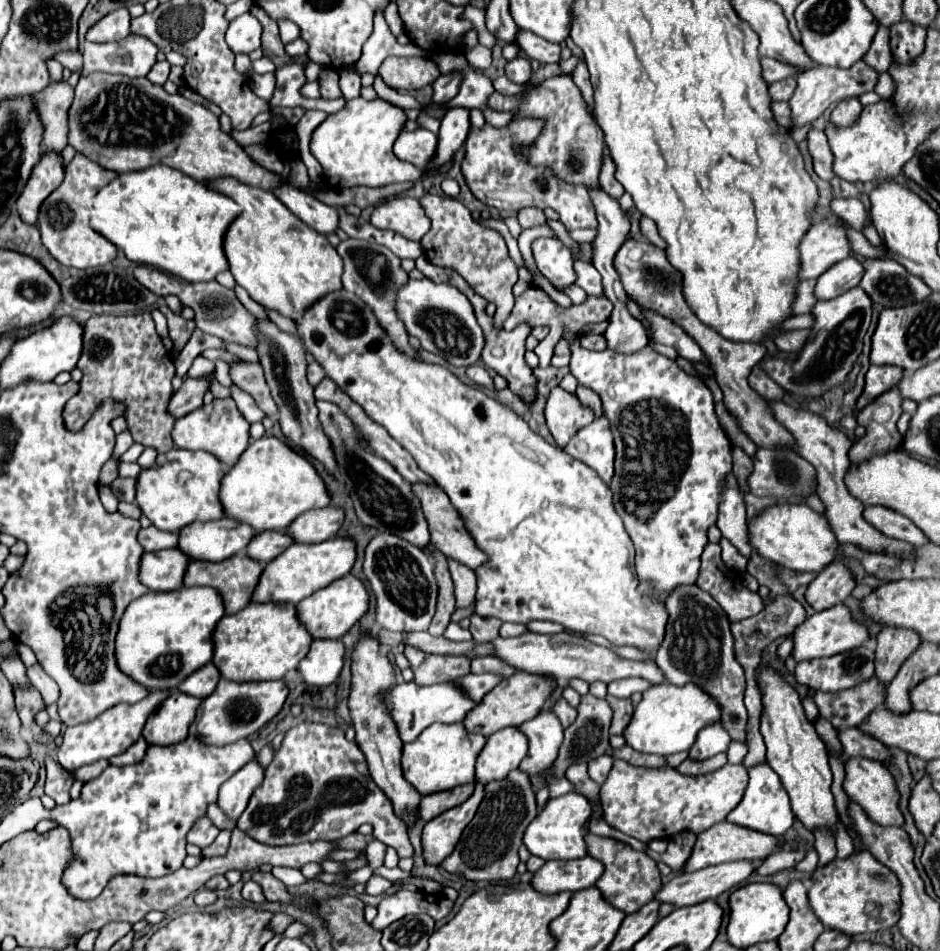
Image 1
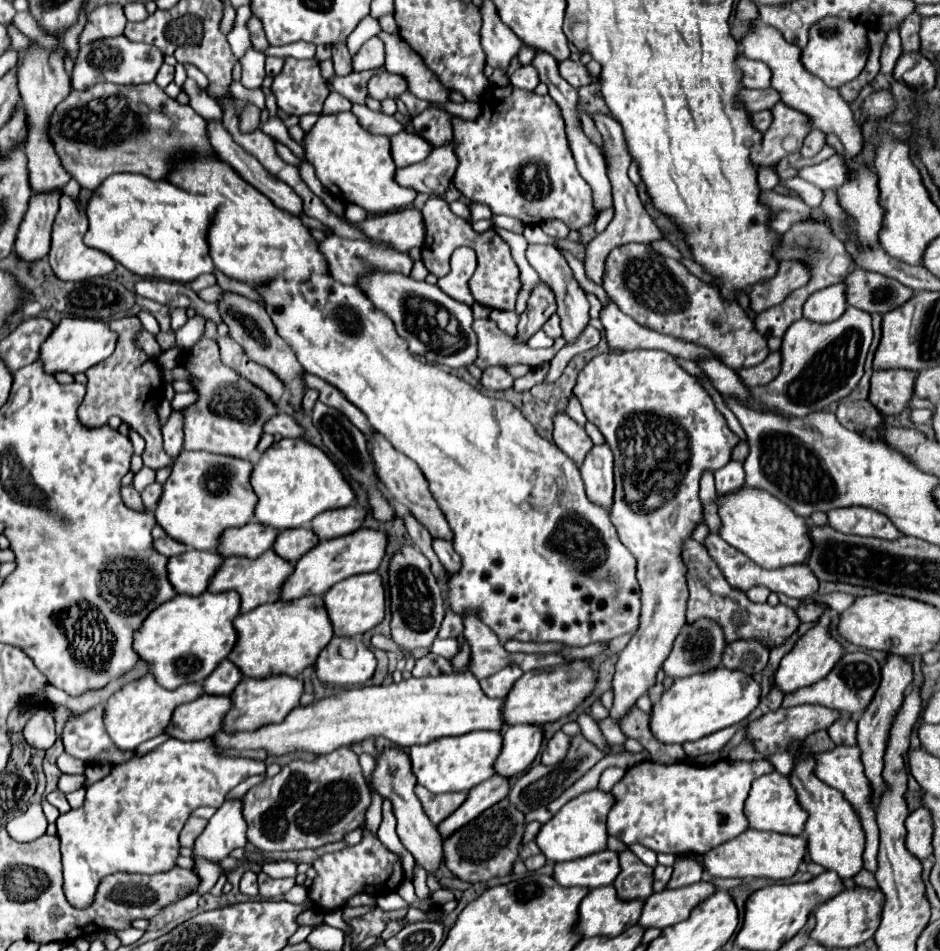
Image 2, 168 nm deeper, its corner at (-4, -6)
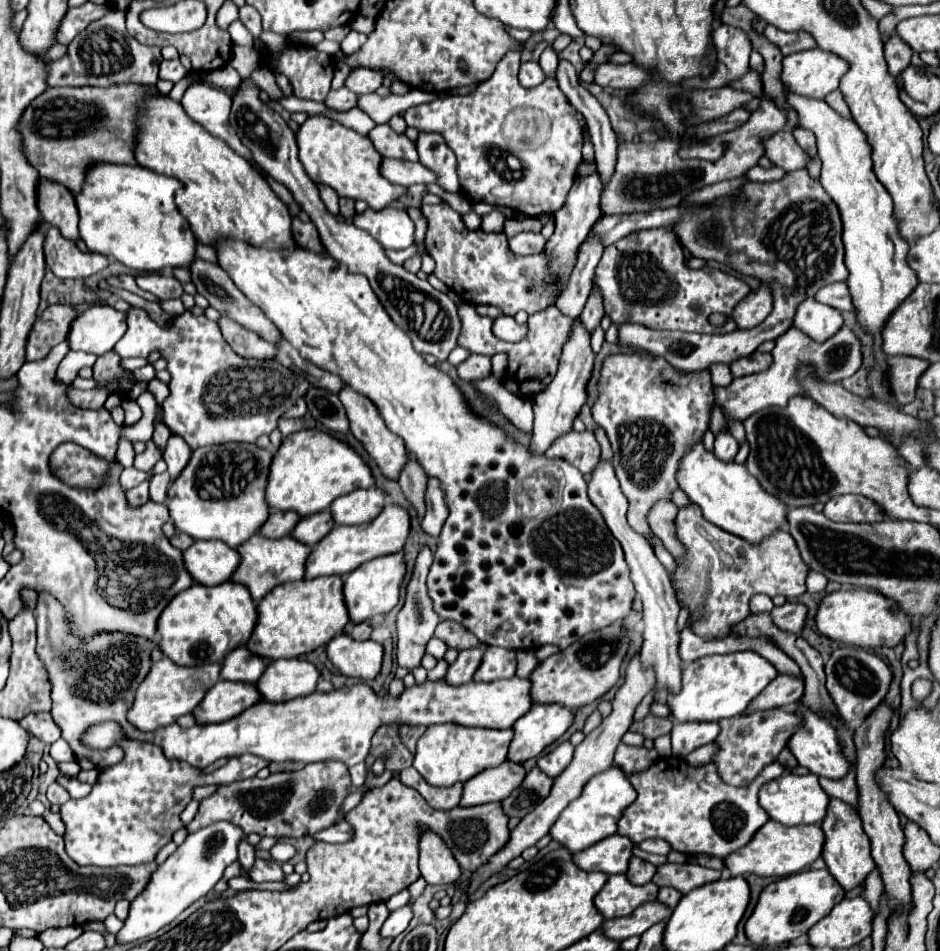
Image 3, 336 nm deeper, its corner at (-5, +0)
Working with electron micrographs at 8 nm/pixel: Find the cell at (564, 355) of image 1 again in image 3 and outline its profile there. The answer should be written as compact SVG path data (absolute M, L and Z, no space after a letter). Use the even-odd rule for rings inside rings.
M497 316L493 320L493 334L505 342L519 342L527 326L519 326L511 316Z

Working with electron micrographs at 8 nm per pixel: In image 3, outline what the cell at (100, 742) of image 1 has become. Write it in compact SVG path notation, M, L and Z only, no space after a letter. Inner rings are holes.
M163 658L153 664L145 682L137 688L137 698L133 708L129 710L129 720L139 730L157 730L161 726L173 724L179 716L191 714L195 706L203 700L207 690L217 684L221 672L221 664L213 666L177 666L169 658Z

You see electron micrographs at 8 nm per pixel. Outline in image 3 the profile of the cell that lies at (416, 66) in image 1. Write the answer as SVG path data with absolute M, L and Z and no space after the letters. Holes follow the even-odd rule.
M353 70L345 78L345 88L349 88L355 94L369 94L375 92L381 86L381 82L381 74L373 74L373 70Z

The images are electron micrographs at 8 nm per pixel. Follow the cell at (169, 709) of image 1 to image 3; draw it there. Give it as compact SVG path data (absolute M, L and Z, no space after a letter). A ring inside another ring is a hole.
M219 680L203 698L201 706L197 706L197 710L193 712L193 716L197 718L199 724L209 724L209 722L225 722L227 718L235 718L237 714L241 714L243 710L247 710L249 706L261 702L261 692L257 690L257 684L253 682L227 682L227 680Z

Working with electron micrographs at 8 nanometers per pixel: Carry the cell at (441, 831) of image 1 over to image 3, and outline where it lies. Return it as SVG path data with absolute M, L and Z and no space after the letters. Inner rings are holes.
M511 760L503 762L501 766L495 766L493 770L483 770L481 774L465 782L461 806L479 806L495 800L499 802L521 786L525 774L525 768Z

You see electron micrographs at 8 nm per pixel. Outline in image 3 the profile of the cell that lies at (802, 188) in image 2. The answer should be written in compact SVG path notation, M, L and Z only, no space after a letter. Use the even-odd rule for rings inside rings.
M753 166L749 168L743 178L747 180L753 180L753 182L767 182L767 180L777 180L785 174L785 170L777 168L777 166L771 166L771 168L761 168L761 166Z

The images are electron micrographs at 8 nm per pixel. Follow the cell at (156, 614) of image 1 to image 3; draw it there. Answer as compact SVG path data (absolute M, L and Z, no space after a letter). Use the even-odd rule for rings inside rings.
M227 580L219 586L193 584L179 592L159 618L159 648L179 666L203 666L223 660L231 650L243 646L257 624L257 606L239 582Z

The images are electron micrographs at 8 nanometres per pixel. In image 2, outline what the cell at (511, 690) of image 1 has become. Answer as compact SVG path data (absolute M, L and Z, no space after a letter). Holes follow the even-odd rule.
M568 664L568 668L548 668L526 672L518 678L504 698L502 704L502 718L504 724L546 724L556 722L562 716L574 712L582 700L594 690L596 684L596 670L588 668L588 664Z

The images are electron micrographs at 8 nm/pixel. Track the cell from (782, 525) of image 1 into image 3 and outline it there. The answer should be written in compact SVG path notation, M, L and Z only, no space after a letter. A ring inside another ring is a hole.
M701 442L693 444L679 460L677 482L711 524L721 526L723 530L729 530L747 542L761 542L761 538L769 536L773 530L785 528L787 506L781 506L777 498L769 498L769 494L757 486L757 480L747 472L745 466L719 460L713 452L705 450Z

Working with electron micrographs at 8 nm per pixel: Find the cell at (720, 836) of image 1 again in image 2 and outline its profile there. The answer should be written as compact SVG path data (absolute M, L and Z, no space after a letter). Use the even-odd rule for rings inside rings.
M746 830L734 840L724 842L722 846L714 848L712 852L704 854L706 874L712 878L790 878L798 864L802 862L806 852L806 842L802 836L784 836L760 830Z

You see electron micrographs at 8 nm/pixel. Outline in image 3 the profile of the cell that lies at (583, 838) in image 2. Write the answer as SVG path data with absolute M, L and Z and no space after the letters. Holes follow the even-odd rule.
M611 766L603 774L595 774L585 786L579 798L575 798L557 818L557 822L551 828L551 838L557 840L559 844L567 846L571 852L581 852L599 840L613 836L617 832L617 822L627 806L631 806L637 798L635 788L631 786L629 778L625 776L623 770L617 766Z

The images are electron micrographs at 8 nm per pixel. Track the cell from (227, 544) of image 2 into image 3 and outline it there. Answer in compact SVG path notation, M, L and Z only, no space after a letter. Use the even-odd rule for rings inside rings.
M271 510L269 520L265 522L265 526L261 526L259 534L267 536L267 538L283 538L289 536L293 532L293 528L297 526L297 522L301 520L301 516L293 510L283 512L283 510Z

